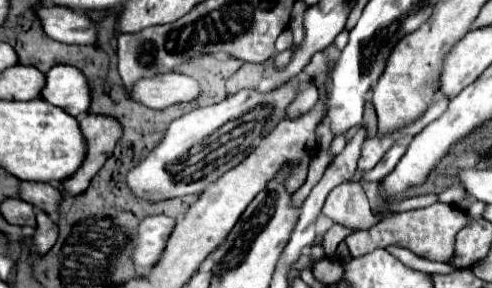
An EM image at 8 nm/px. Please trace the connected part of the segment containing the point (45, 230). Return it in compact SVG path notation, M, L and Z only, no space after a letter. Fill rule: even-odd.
M37 210L37 228L33 234L33 244L37 246L37 254L43 256L51 250L51 246L57 240L57 228L49 220L49 216L43 210Z

